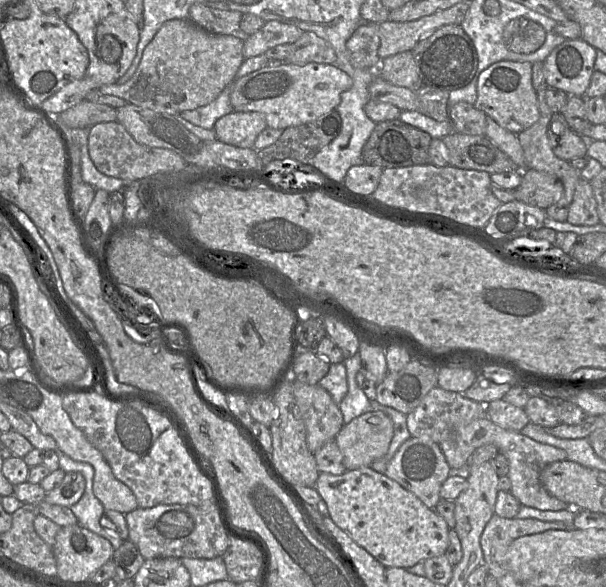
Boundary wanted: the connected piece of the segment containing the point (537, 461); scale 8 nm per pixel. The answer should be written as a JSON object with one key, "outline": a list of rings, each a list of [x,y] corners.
{"outline":[[[488,416],[473,420],[464,427],[446,428],[439,441],[450,468],[453,471],[464,472],[466,464],[473,452],[480,446],[491,444],[502,453],[509,462],[508,478],[511,482],[510,492],[523,506],[533,507],[539,510],[562,510],[569,505],[549,494],[540,482],[540,472],[553,462],[567,459],[564,450],[537,442],[518,431],[504,429],[493,423]]]}

